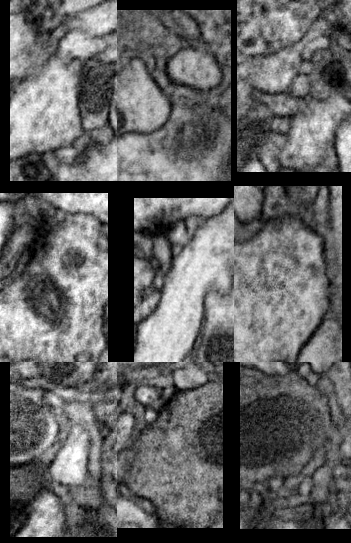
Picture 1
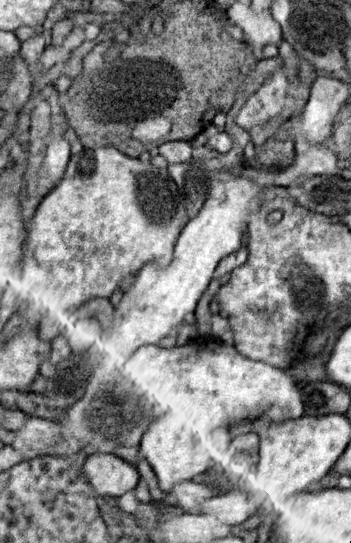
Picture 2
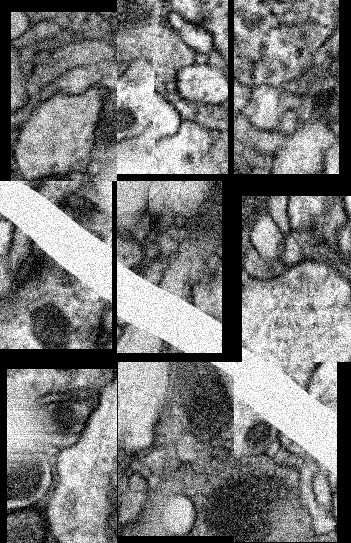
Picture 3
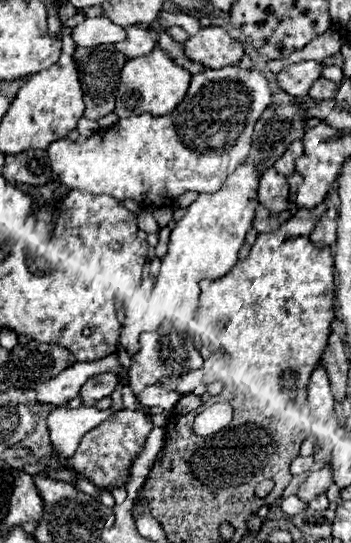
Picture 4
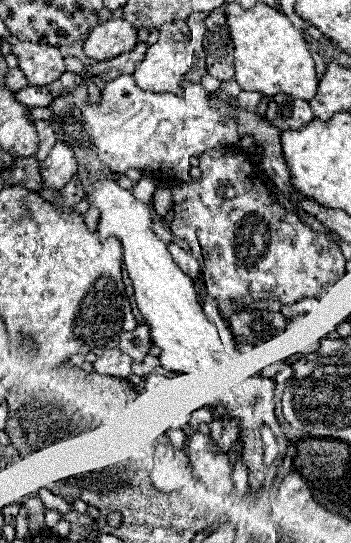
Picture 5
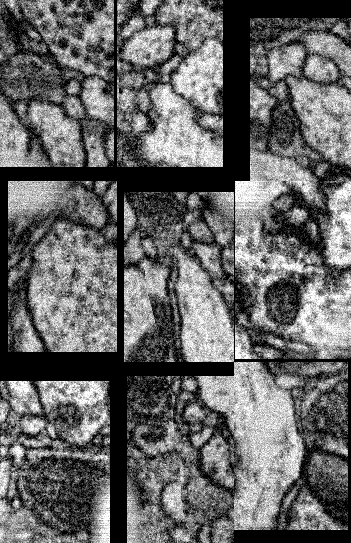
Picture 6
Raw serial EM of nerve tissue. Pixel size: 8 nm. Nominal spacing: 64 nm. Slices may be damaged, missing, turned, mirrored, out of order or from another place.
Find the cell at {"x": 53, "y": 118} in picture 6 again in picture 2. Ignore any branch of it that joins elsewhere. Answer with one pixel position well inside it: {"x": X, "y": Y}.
{"x": 14, "y": 367}

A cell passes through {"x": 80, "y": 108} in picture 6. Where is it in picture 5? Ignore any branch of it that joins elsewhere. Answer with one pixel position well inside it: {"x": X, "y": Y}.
{"x": 16, "y": 81}

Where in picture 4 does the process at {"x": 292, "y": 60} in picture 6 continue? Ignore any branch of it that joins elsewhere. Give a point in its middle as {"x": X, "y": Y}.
{"x": 140, "y": 44}

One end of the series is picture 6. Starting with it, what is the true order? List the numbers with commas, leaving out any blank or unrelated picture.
6, 3, 5, 1, 2, 4

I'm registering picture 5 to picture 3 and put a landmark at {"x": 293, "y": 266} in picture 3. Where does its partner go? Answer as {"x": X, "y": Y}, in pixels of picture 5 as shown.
{"x": 34, "y": 191}

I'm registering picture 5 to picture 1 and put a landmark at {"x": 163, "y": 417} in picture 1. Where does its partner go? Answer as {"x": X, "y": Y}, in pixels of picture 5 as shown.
{"x": 161, "y": 442}

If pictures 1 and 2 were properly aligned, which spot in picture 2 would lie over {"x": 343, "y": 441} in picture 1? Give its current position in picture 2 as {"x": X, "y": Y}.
{"x": 49, "y": 68}

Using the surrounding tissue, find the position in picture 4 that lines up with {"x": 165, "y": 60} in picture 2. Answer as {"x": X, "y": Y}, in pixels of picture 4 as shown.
{"x": 210, "y": 491}

